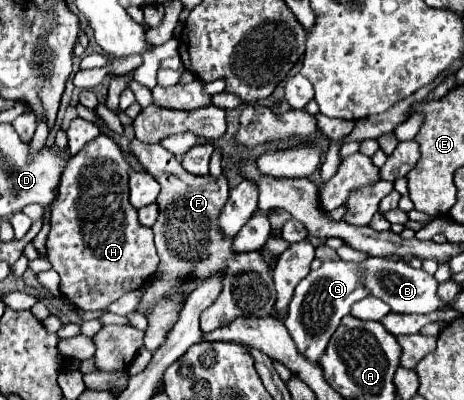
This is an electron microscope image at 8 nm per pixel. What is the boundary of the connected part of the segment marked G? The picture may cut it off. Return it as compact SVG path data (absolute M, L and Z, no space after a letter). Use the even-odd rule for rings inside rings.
M333 260L323 262L319 270L309 272L295 288L295 294L289 302L289 312L285 318L285 326L297 344L297 350L303 358L307 358L311 364L319 366L319 358L325 354L325 348L339 326L341 318L349 314L351 306L367 296L367 290L361 282L359 264L345 262L345 260Z

